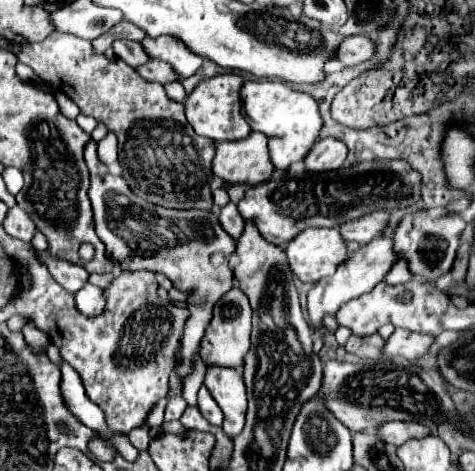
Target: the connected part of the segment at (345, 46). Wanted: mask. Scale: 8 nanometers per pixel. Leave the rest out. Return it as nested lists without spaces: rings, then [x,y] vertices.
[[[367,35],[345,37],[337,47],[333,59],[341,61],[343,65],[359,65],[373,55],[373,49],[375,49],[375,43]]]

